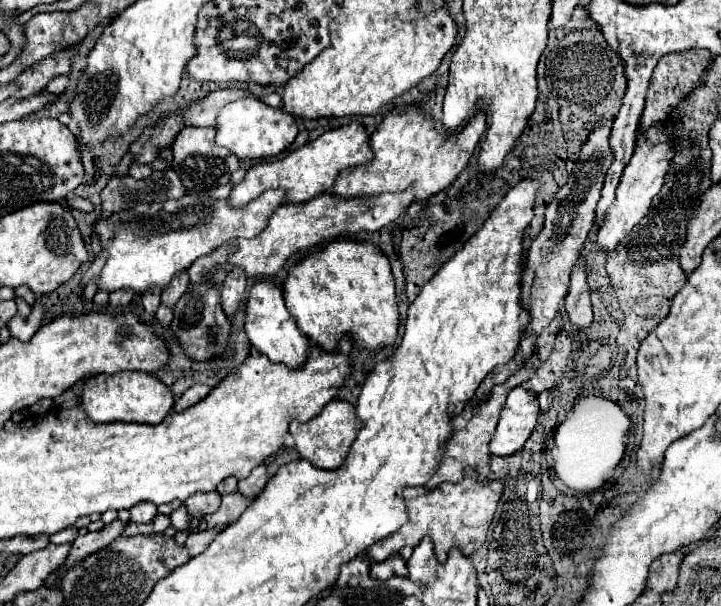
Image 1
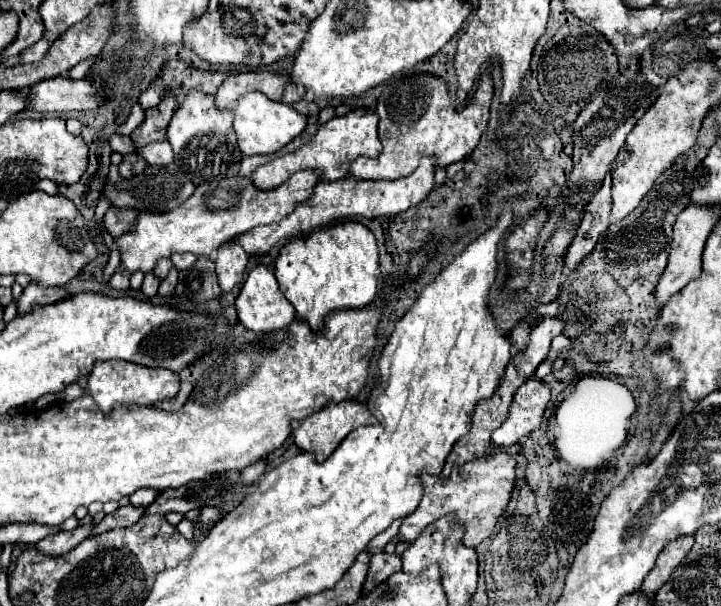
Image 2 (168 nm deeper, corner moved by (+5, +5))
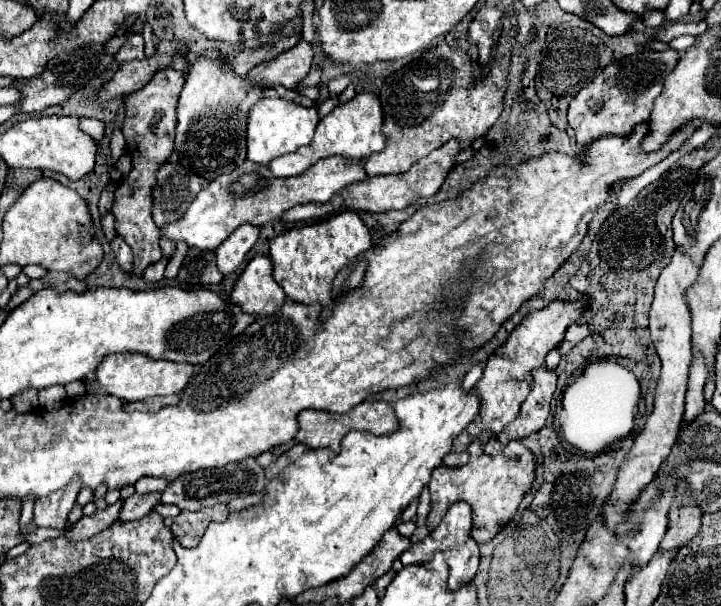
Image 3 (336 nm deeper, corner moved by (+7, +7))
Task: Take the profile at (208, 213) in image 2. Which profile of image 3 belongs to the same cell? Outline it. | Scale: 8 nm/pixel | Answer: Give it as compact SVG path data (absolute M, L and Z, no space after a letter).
M344 156L318 160L312 168L292 178L276 178L272 176L268 166L246 160L234 172L218 176L214 182L210 182L210 186L204 188L192 200L190 208L178 222L172 222L162 228L162 236L176 242L184 240L188 246L200 250L216 250L222 244L222 240L226 240L240 224L262 226L266 222L280 218L286 210L290 210L296 204L326 202L340 188L346 188L348 184L366 178L368 174L364 172L362 160L344 160Z

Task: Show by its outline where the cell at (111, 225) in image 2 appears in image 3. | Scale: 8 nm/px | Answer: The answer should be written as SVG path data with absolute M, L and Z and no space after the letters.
M166 68L156 72L156 76L140 90L132 92L126 102L126 120L122 126L124 138L128 140L128 154L132 158L132 170L122 178L120 188L116 190L112 212L116 216L116 232L130 244L134 262L133 274L142 276L146 266L158 262L162 258L162 250L158 246L160 230L152 220L152 188L156 184L156 172L160 164L166 164L170 154L174 152L174 128L176 128L176 104L186 82L184 72L174 68Z

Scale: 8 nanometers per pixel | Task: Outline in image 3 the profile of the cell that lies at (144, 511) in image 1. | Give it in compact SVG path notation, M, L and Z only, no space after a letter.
M146 476L146 478L140 478L134 488L138 494L146 494L146 492L164 492L164 488L168 486L168 480L160 480L160 478L152 478L152 476Z

